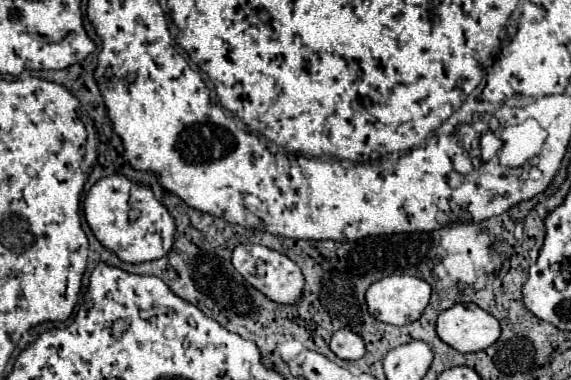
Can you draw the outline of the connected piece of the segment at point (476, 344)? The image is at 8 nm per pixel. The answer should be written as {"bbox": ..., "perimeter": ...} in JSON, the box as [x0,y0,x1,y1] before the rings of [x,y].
{"bbox":[438,303,500,353],"perimeter":[[[458,303],[438,315],[438,337],[460,353],[474,353],[490,347],[500,337],[500,323],[474,303]]]}

